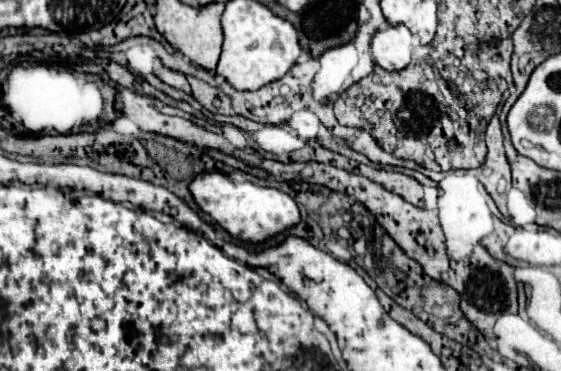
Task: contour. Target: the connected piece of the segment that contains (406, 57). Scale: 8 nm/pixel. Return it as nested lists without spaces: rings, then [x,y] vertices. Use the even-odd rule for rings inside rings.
[[[388,26],[372,38],[372,56],[388,72],[404,70],[410,64],[412,34],[406,26]]]

